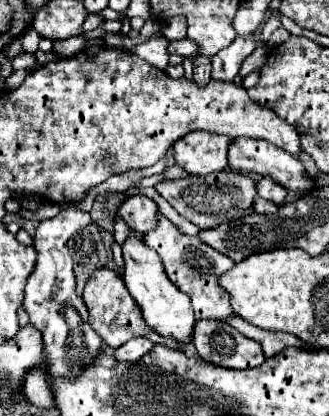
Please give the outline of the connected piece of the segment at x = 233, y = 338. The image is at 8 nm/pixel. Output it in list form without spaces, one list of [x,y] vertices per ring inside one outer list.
[[[199,320],[195,324],[193,344],[203,360],[217,366],[245,370],[265,362],[259,342],[219,320]]]

